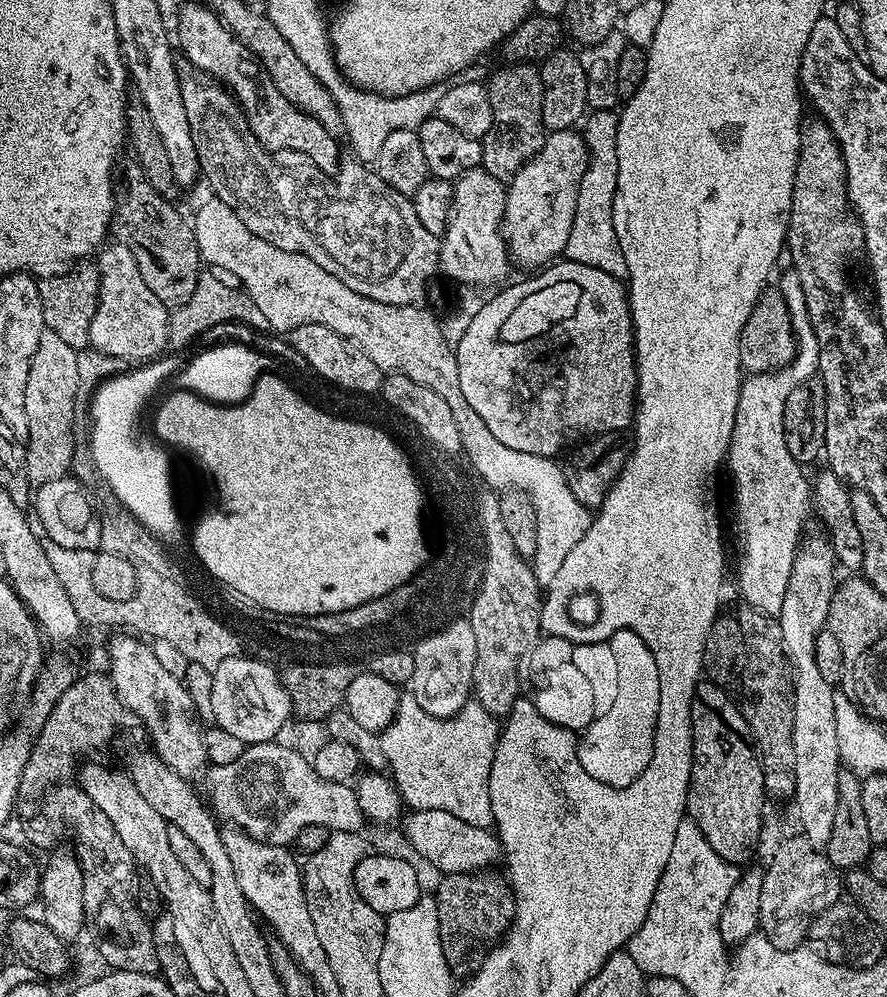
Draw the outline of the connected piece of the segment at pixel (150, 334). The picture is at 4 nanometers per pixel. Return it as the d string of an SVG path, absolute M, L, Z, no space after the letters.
M112 242L99 249L95 260L94 270L100 276L100 293L94 322L90 322L89 345L104 355L124 358L128 362L148 362L159 357L163 353L160 351L169 347L170 310L158 302L150 286L146 286L142 270L138 270L138 262L134 262L134 254L130 254L126 246Z

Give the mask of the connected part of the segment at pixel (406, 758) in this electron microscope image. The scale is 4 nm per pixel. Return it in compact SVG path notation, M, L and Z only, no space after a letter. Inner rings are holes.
M411 694L401 695L398 702L398 710L394 714L394 718L390 722L390 726L386 726L384 731L379 733L380 745L382 746L382 754L384 755L384 763L387 771L390 773L391 779L394 781L397 791L400 794L400 799L409 809L413 809L415 804L420 804L420 810L444 810L448 808L447 813L454 815L457 818L462 818L463 822L468 822L472 826L491 829L492 823L492 807L490 806L490 766L494 766L494 750L496 743L500 737L501 725L498 723L497 717L490 714L490 710L486 710L486 706L469 702L462 706L462 710L458 710L458 714L453 716L445 716L443 718L434 714L426 714L426 710L422 710L422 706L418 706L418 702Z

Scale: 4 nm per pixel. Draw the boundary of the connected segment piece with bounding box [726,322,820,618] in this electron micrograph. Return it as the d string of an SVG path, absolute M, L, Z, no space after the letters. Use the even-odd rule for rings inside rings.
M804 322L798 328L796 356L786 368L774 372L754 372L740 381L740 397L734 418L732 441L728 444L726 472L732 475L732 496L736 499L736 544L740 547L740 557L736 560L736 584L744 595L743 603L750 608L776 618L782 610L782 598L786 598L786 586L790 582L790 570L794 566L796 549L802 543L800 531L804 519L810 512L810 480L804 477L805 469L786 450L784 437L784 411L786 398L798 382L806 382L817 371L820 363L820 347L812 332L812 325Z

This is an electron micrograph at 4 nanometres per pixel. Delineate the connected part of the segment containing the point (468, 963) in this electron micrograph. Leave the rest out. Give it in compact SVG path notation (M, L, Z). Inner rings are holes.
M483 870L476 872L466 873L454 873L452 875L441 875L439 877L440 885L437 886L436 892L434 891L434 899L436 901L436 913L438 914L438 934L440 935L440 941L442 942L442 954L446 954L446 962L452 967L453 973L471 974L480 967L480 963L484 960L484 957L492 951L494 942L499 941L503 937L504 933L508 931L509 926L512 924L512 919L516 913L516 898L513 889L510 887L509 881L505 879L503 875L495 876L492 870Z

